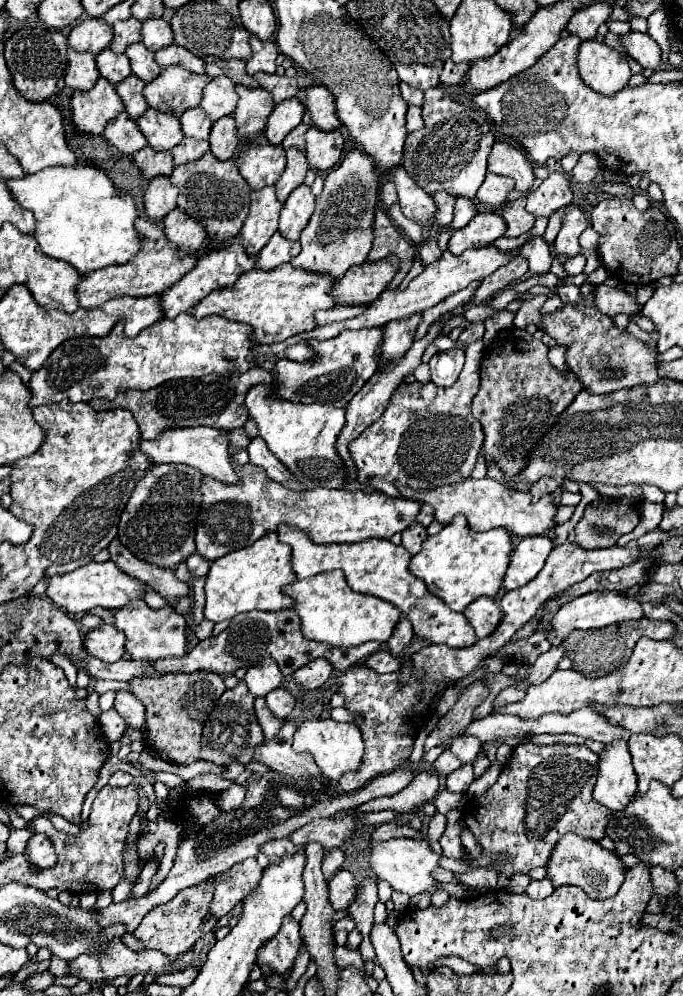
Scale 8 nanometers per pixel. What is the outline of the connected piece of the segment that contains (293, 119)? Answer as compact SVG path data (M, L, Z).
M292 97L292 99L286 99L282 103L278 103L272 111L272 115L268 117L268 123L266 123L266 139L268 143L272 145L280 145L282 139L302 123L302 117L304 117L304 105Z

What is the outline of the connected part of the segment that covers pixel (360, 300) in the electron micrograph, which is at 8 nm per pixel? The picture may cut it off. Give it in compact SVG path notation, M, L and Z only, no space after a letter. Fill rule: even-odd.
M388 257L376 263L362 263L352 267L344 277L330 287L330 297L336 305L368 305L380 297L386 285L396 273L396 257Z

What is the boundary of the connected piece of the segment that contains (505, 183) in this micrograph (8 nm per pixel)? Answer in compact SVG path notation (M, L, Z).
M488 173L484 183L480 185L478 193L476 193L476 199L490 207L490 209L498 209L504 201L506 201L506 195L514 189L514 181L510 177L502 177L502 175L492 175Z

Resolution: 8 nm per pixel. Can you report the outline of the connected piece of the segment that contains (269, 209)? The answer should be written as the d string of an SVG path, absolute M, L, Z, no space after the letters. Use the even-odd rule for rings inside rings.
M274 187L252 191L250 213L240 231L240 243L248 255L256 255L276 233L282 203L274 195Z

